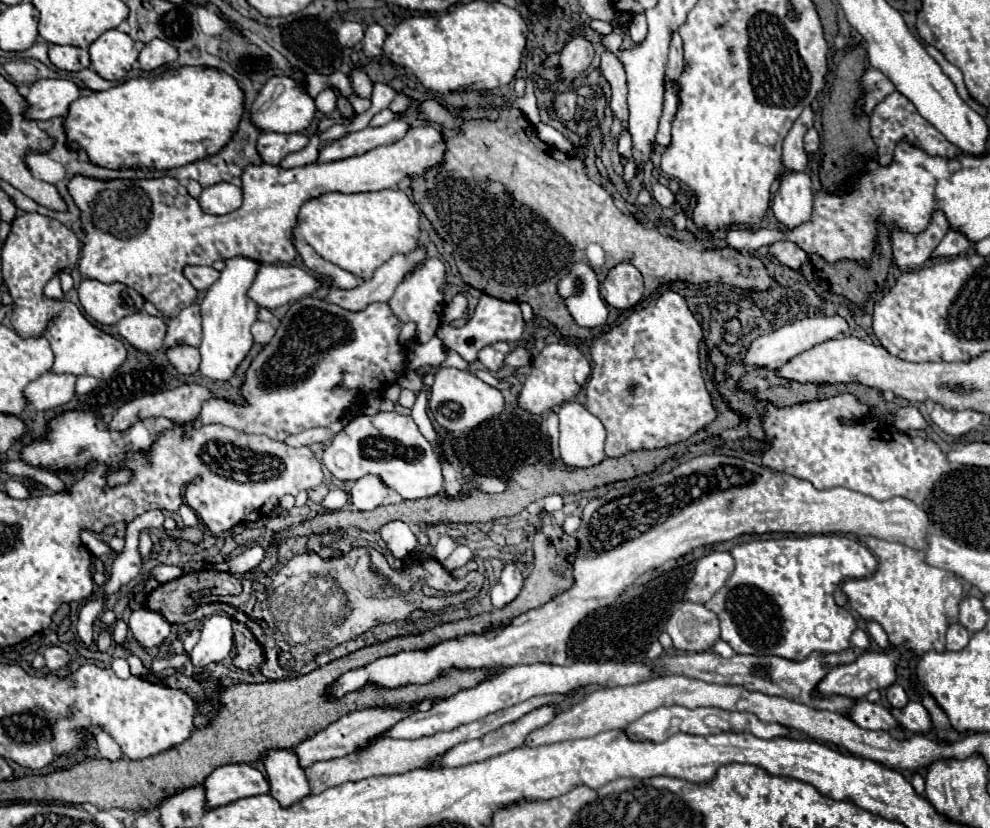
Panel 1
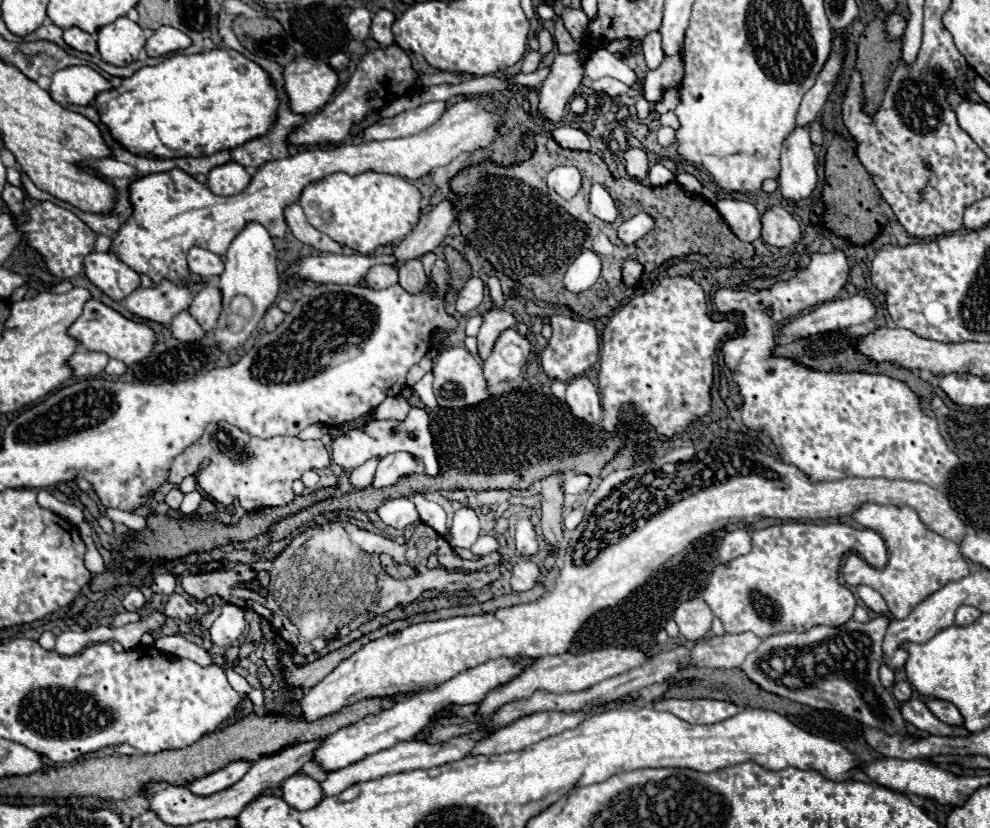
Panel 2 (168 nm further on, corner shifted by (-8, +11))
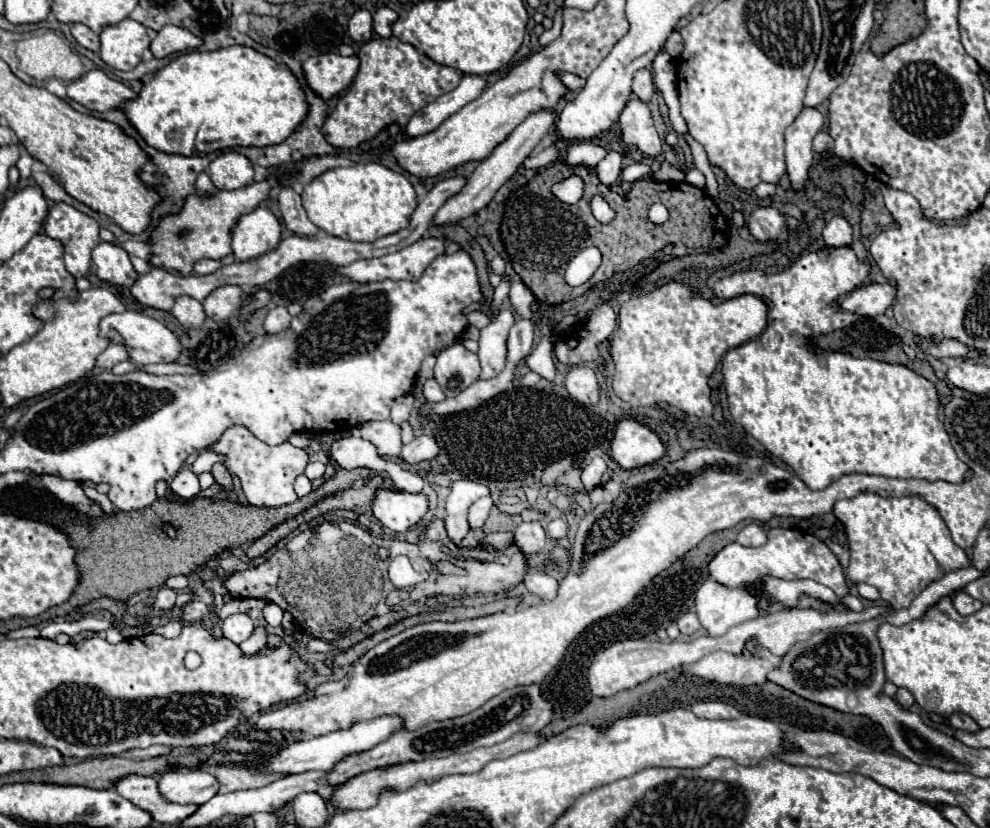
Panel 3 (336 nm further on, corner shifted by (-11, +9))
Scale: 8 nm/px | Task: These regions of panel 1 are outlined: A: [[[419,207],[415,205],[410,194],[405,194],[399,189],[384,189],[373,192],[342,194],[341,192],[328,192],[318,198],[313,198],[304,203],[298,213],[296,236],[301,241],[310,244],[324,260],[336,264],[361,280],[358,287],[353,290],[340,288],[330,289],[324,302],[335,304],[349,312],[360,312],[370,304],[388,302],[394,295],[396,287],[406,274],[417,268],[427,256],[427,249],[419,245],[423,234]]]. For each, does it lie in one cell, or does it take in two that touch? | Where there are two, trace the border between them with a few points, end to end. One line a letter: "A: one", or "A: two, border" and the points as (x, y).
A: two, border (419, 247), (406, 254), (394, 255), (386, 260), (369, 279), (361, 281)

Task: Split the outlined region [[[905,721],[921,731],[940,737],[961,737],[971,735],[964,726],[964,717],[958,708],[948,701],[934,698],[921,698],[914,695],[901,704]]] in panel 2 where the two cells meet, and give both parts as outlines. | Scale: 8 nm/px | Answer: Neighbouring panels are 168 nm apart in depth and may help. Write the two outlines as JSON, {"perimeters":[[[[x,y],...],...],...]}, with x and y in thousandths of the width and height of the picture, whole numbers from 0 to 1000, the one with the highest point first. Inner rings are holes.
{"perimeters":[[[[923,839],[919,845],[910,850],[910,860],[914,871],[930,883],[937,883],[939,888],[949,890],[971,890],[981,888],[975,877],[958,876],[949,871],[941,857],[937,856],[934,845]]],[[[934,843],[933,845],[937,856],[941,857],[941,861],[944,861],[945,866],[948,866],[949,871],[953,871],[953,873],[974,877],[974,866],[972,866],[972,862],[963,849],[943,843]]]]}

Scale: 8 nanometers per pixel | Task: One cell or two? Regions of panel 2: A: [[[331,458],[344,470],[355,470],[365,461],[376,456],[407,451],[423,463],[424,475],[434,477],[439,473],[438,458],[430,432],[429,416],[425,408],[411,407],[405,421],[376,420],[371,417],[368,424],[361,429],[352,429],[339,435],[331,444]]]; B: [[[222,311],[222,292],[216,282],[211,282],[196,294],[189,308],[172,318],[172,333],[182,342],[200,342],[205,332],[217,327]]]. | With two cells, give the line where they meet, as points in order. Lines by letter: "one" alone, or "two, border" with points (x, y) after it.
A: one
B: two, border (188, 308), (187, 310), (204, 332)

